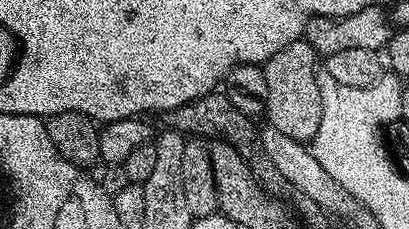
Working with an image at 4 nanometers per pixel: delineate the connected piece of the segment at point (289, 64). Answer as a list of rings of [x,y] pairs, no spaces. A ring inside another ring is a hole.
[[[303,39],[290,43],[286,47],[282,47],[282,51],[278,51],[278,55],[274,55],[269,61],[265,61],[262,68],[266,75],[266,107],[264,113],[267,124],[274,126],[278,131],[282,131],[282,135],[290,135],[290,139],[301,143],[311,142],[318,131],[318,123],[322,123],[322,95],[316,78],[318,54],[314,51],[314,47],[310,47],[310,43]]]

